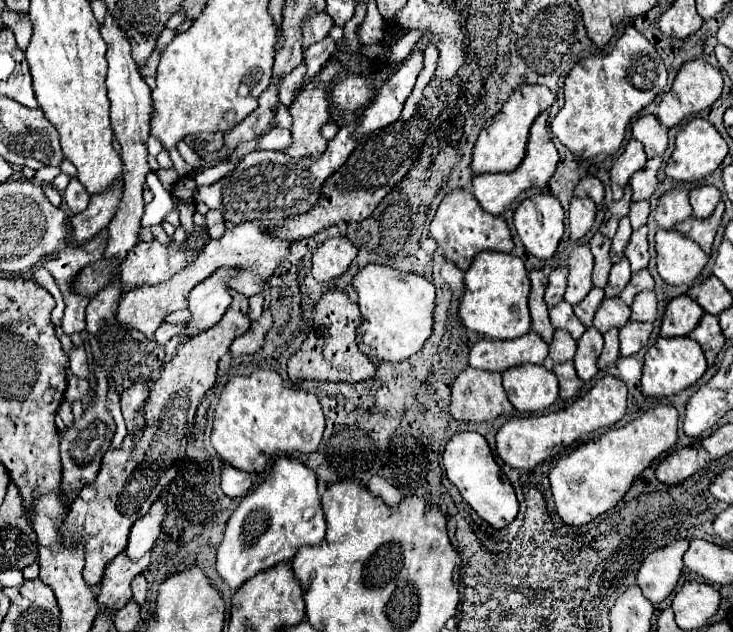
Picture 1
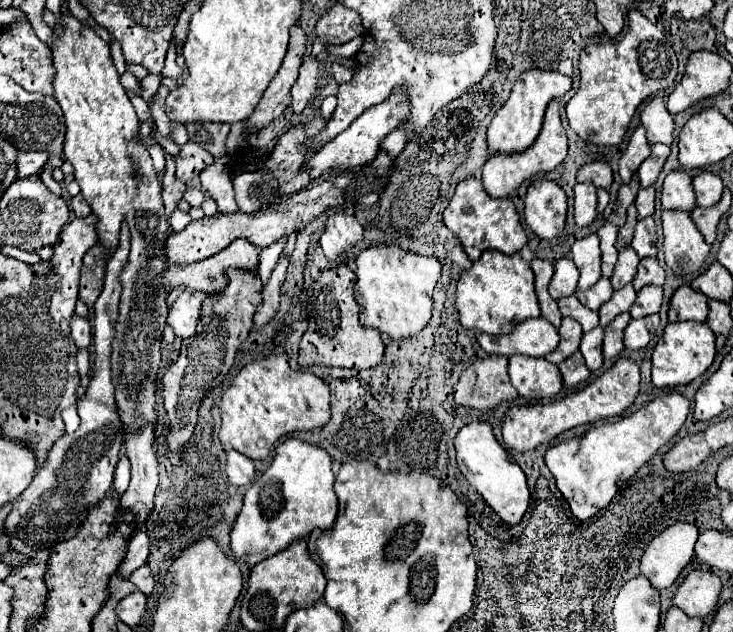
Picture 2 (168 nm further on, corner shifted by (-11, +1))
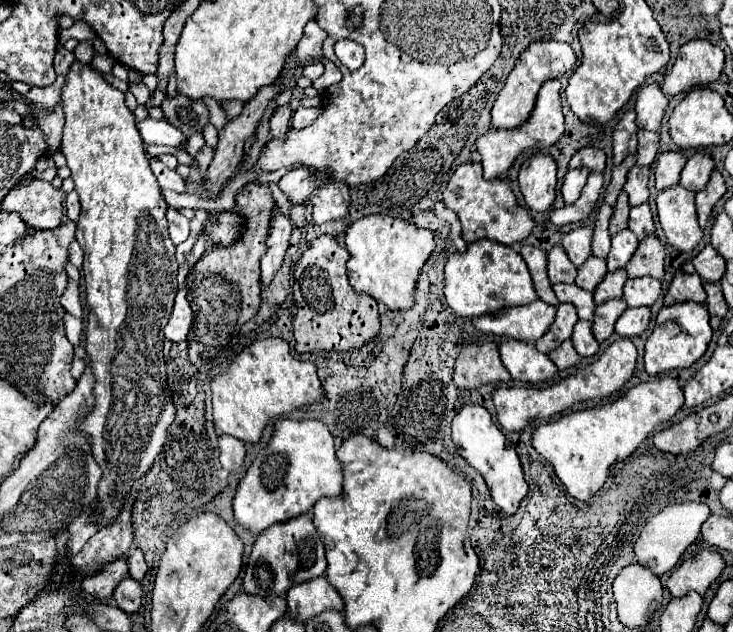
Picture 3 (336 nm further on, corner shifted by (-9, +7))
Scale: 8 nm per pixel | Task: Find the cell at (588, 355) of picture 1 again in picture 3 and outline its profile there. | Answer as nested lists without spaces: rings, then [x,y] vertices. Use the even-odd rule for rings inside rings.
[[[577,321],[571,341],[581,357],[593,357],[599,351],[599,343],[593,337],[593,329],[589,321]]]

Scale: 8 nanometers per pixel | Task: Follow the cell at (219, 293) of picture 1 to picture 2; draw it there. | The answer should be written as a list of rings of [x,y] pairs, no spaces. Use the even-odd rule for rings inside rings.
[[[185,291],[171,307],[167,325],[173,329],[173,333],[181,339],[193,337],[197,319],[201,313],[201,303],[205,301],[205,295],[201,291]]]

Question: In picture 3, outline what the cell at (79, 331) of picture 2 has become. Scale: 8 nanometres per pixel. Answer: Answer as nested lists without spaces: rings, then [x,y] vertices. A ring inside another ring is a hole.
[[[69,281],[67,289],[65,289],[65,293],[61,297],[61,305],[63,305],[63,309],[69,315],[73,315],[77,319],[83,319],[83,307],[81,307],[81,299],[79,299],[79,287],[73,281]]]

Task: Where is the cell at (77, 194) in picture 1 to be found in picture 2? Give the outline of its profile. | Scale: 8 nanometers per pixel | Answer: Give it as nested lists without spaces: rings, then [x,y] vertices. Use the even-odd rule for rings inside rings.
[[[81,193],[71,199],[71,211],[73,211],[75,217],[87,217],[91,213],[91,207],[87,205],[87,201],[83,199]]]

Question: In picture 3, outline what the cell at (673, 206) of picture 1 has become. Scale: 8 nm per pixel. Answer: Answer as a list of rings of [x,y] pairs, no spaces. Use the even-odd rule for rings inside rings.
[[[669,151],[669,153],[661,153],[659,159],[657,159],[657,167],[655,167],[655,187],[657,191],[663,191],[663,189],[669,189],[673,185],[679,183],[679,177],[681,177],[681,169],[685,167],[685,153],[677,151]]]

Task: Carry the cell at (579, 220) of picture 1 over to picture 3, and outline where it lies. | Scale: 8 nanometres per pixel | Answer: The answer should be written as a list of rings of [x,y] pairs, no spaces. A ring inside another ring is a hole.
[[[569,169],[567,171],[563,179],[563,187],[561,187],[565,205],[573,205],[581,197],[581,189],[585,187],[587,175],[589,175],[589,169]]]

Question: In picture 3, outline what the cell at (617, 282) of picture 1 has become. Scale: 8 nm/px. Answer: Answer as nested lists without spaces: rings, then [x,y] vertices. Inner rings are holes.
[[[629,229],[613,235],[611,237],[611,253],[607,257],[607,269],[611,273],[615,273],[617,269],[625,269],[627,261],[633,257],[637,245],[639,245],[639,241]]]

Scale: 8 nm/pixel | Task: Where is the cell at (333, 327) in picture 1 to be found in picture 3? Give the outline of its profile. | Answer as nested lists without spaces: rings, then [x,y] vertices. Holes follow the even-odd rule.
[[[327,235],[327,243],[319,243],[317,249],[305,253],[295,265],[293,297],[297,305],[297,315],[293,319],[295,329],[295,351],[353,351],[367,345],[379,333],[379,313],[373,297],[361,297],[353,293],[347,281],[347,261],[349,253],[333,237]]]

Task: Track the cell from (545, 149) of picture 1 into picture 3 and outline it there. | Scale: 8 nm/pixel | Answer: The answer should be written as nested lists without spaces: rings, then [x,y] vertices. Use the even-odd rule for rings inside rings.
[[[551,79],[539,89],[535,109],[533,109],[529,121],[525,125],[521,125],[521,129],[511,129],[511,131],[491,129],[489,133],[485,133],[477,139],[475,145],[477,145],[477,151],[483,157],[481,165],[483,165],[483,177],[485,179],[491,181],[491,179],[503,177],[523,151],[541,153],[541,151],[547,151],[549,147],[553,147],[559,141],[559,137],[563,135],[563,113],[561,113],[561,101],[559,101],[559,87],[561,87],[561,83],[557,79]]]

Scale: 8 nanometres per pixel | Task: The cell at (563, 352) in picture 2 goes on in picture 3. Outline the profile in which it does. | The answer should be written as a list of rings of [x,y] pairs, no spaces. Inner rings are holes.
[[[561,303],[561,305],[557,307],[557,317],[555,317],[553,327],[549,329],[549,333],[545,333],[545,337],[541,337],[541,341],[535,343],[537,351],[549,353],[549,351],[557,349],[563,341],[571,339],[573,327],[575,327],[577,321],[579,321],[579,317],[577,317],[575,307],[569,305],[569,303]]]

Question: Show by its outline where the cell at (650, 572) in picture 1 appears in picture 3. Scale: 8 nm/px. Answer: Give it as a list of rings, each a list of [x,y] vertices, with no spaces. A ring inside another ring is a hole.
[[[681,503],[681,505],[669,505],[661,513],[657,513],[641,531],[637,543],[635,543],[635,555],[643,567],[653,571],[657,577],[663,573],[669,573],[685,549],[695,543],[699,537],[699,529],[709,517],[709,507],[705,503]]]

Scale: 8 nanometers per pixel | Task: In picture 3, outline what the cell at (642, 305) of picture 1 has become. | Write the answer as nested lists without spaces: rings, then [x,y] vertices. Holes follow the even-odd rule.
[[[641,277],[641,279],[629,279],[625,283],[625,301],[629,307],[651,307],[657,297],[661,295],[661,281],[653,277]]]

